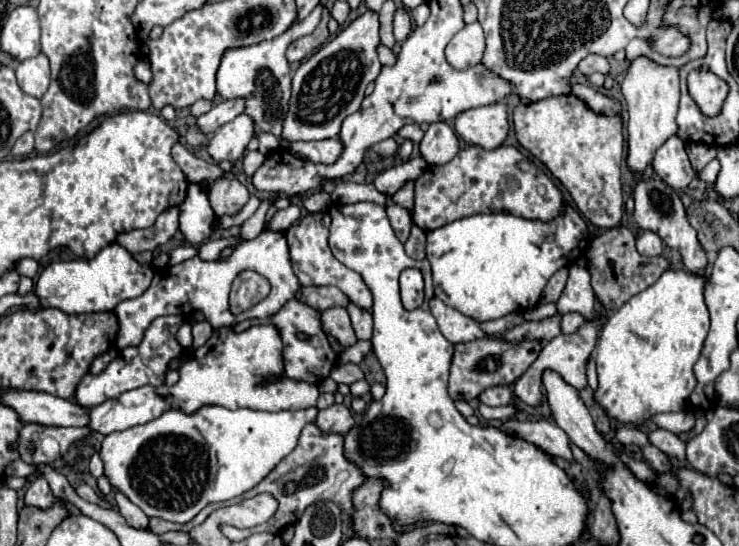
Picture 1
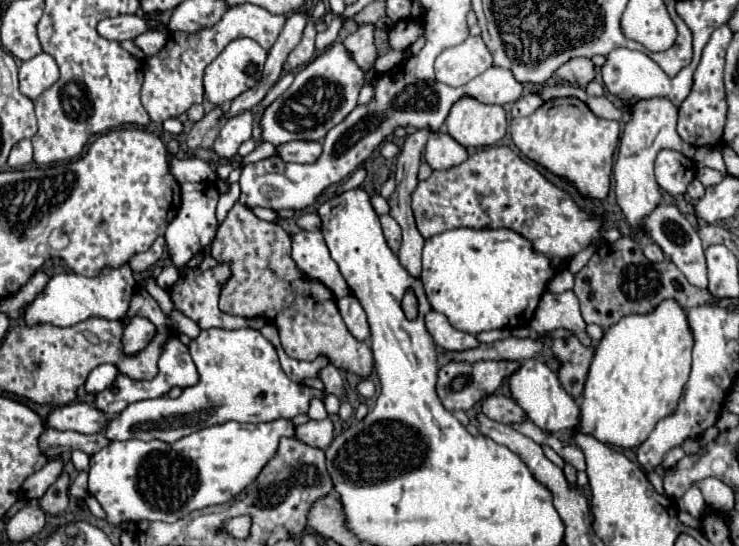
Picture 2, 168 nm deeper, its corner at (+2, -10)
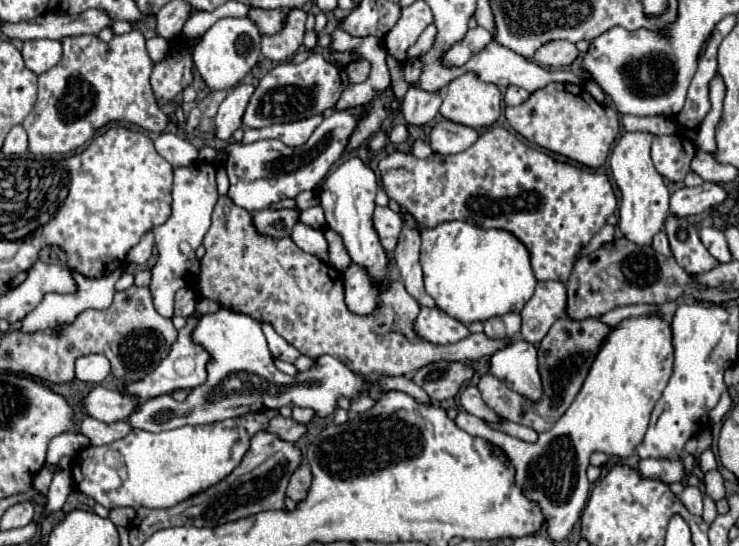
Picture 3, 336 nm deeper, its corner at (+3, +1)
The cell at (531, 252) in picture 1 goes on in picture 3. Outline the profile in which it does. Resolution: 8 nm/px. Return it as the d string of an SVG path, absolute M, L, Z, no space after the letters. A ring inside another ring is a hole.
M448 221L434 229L422 229L420 237L422 237L420 263L424 269L426 293L436 301L438 309L442 309L444 313L458 321L464 321L464 325L470 325L474 321L486 321L490 317L506 315L512 311L520 313L520 309L532 297L536 277L532 273L530 255L512 233L502 229L482 229L464 221Z

